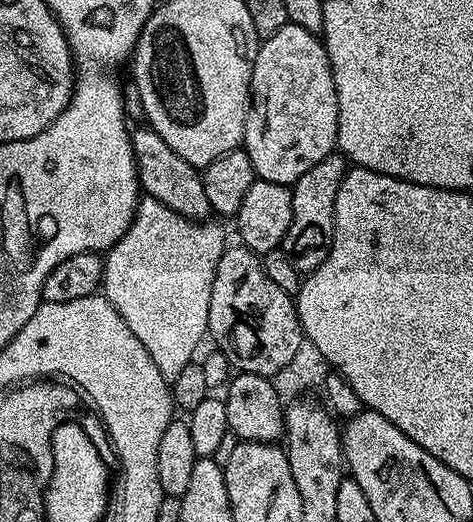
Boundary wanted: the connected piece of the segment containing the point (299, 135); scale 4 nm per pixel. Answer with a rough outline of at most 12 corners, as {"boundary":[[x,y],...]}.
{"boundary":[[289,21],[253,61],[243,149],[289,186],[334,153],[325,43]]}

